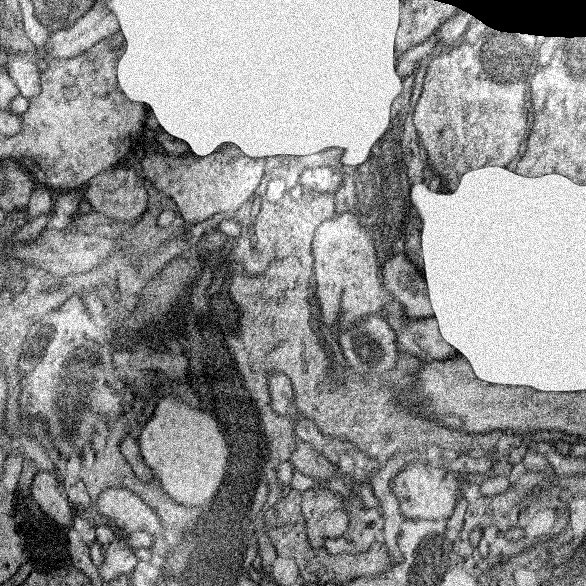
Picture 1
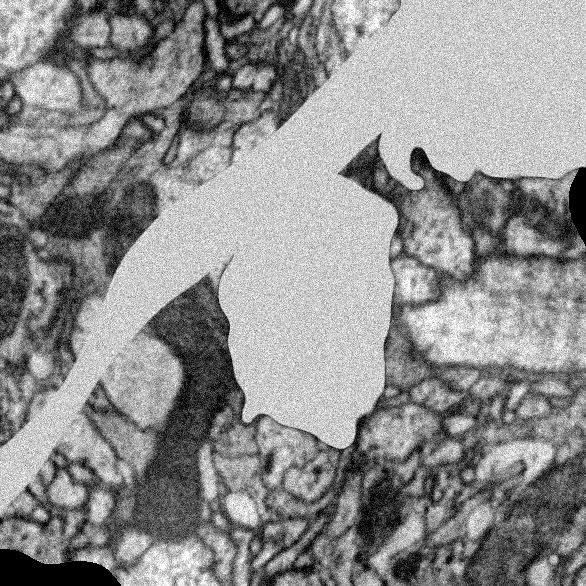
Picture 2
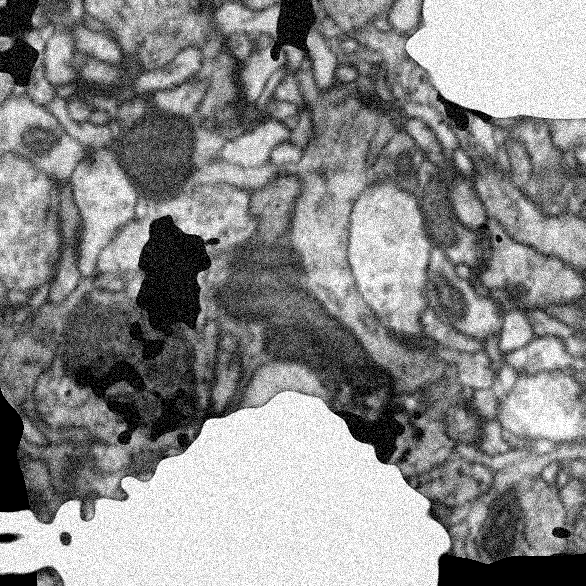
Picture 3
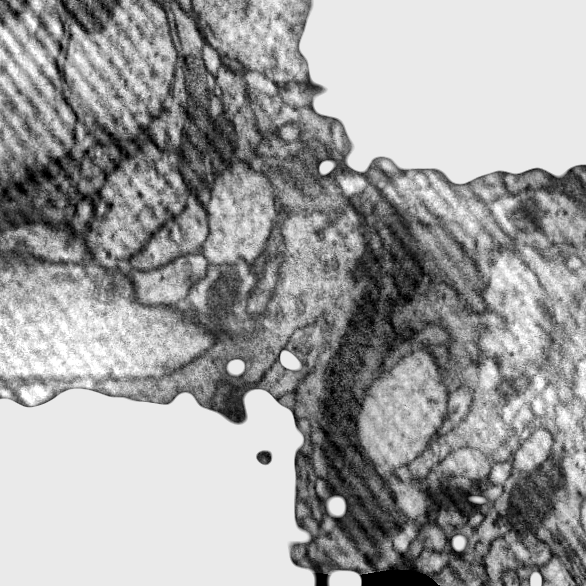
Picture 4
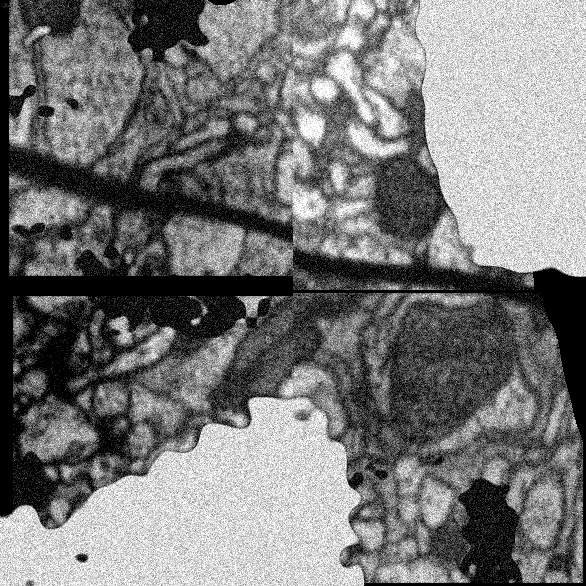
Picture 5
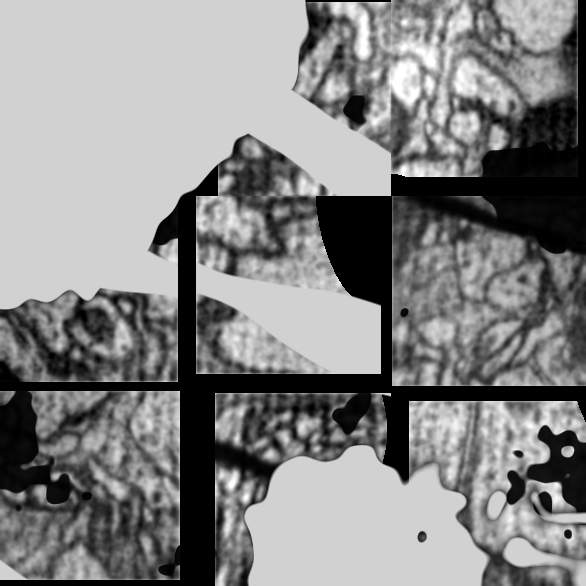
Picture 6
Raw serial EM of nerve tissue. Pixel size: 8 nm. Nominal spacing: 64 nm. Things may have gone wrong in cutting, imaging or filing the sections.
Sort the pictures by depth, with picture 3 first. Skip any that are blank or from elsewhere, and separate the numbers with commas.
3, 5, 6, 2, 1, 4

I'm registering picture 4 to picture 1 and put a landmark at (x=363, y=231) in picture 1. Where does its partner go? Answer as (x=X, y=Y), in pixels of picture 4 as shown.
(x=224, y=188)

